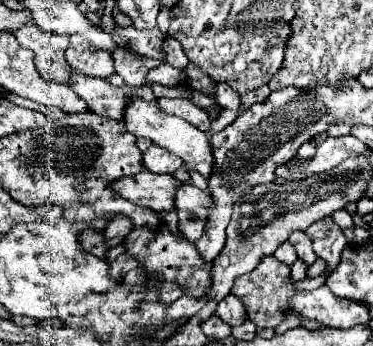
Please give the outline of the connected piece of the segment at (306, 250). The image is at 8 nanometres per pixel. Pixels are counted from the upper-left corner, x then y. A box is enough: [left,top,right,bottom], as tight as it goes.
[289,230,315,264]

